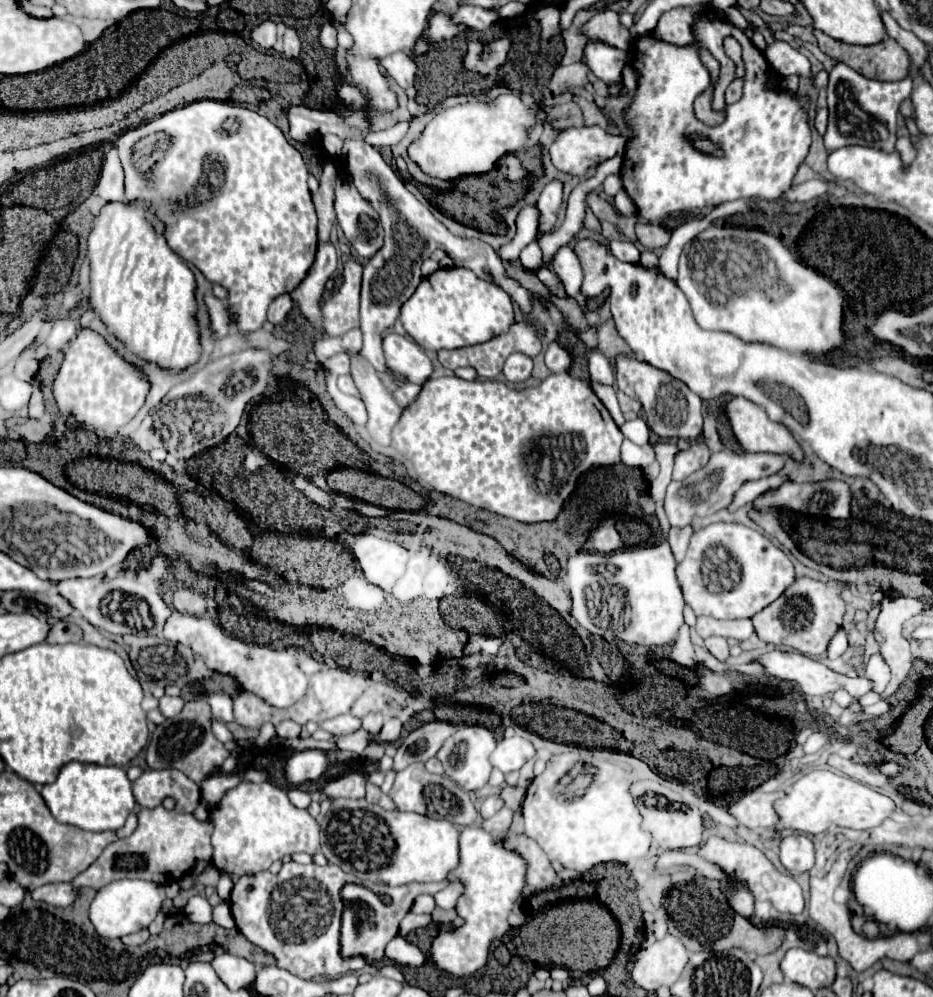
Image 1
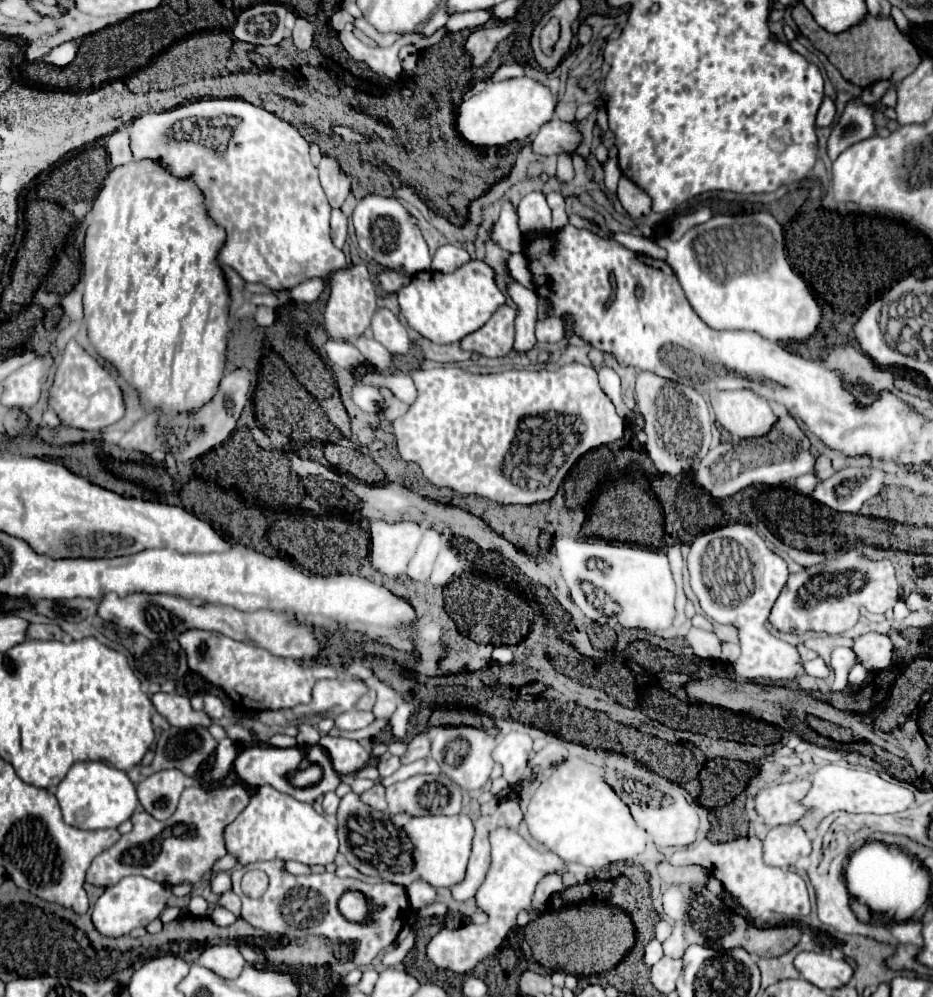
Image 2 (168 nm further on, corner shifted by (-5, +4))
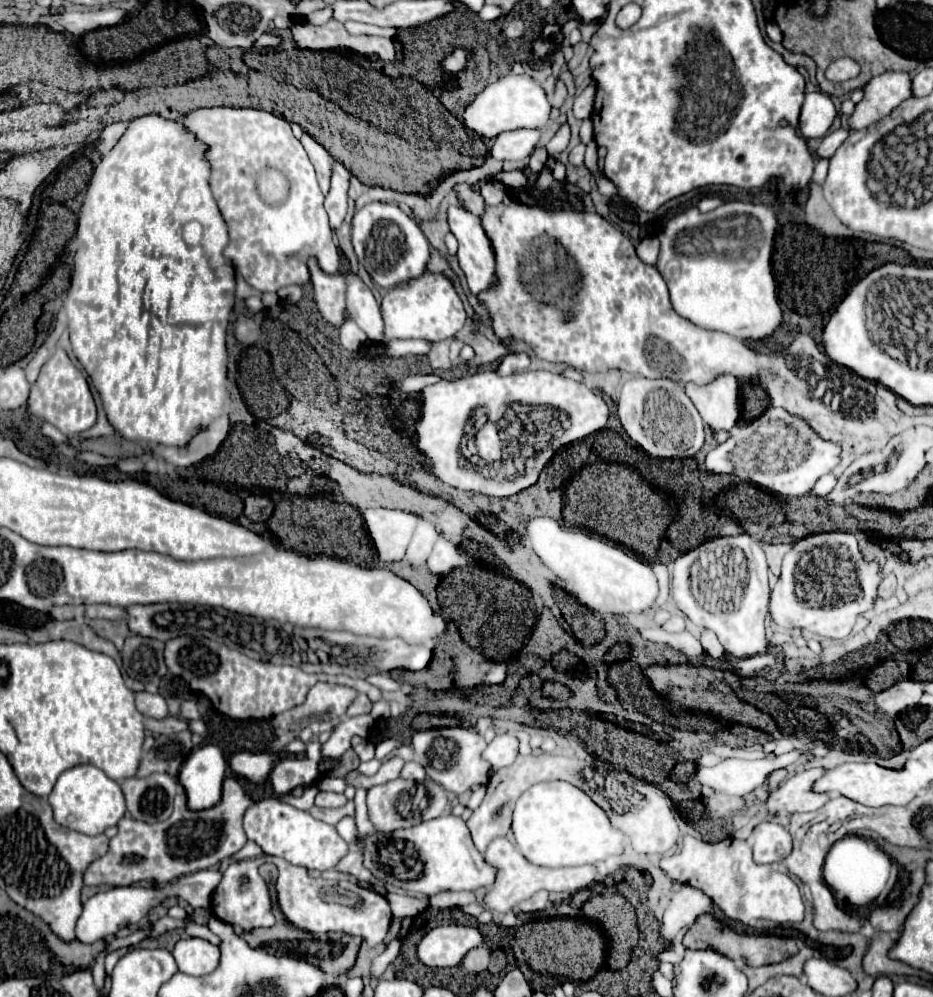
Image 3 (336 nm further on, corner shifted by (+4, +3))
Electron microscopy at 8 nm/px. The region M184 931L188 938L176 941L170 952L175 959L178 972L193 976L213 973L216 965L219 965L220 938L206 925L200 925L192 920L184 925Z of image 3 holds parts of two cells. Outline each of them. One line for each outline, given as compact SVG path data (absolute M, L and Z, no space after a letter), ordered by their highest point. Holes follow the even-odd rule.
M190 920L187 924L184 925L184 931L188 936L191 937L199 937L200 939L205 939L210 941L213 945L220 944L220 938L217 937L210 929L206 927L206 925L200 925Z
M191 937L176 941L171 950L177 964L178 972L186 975L202 976L215 971L219 965L220 951L218 945L210 941Z

